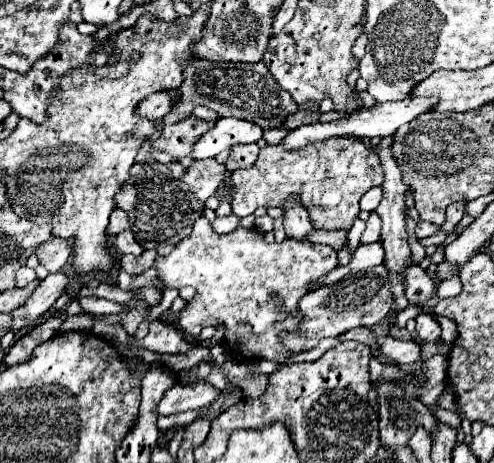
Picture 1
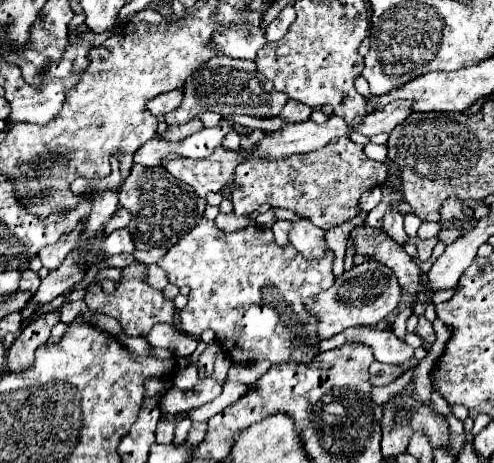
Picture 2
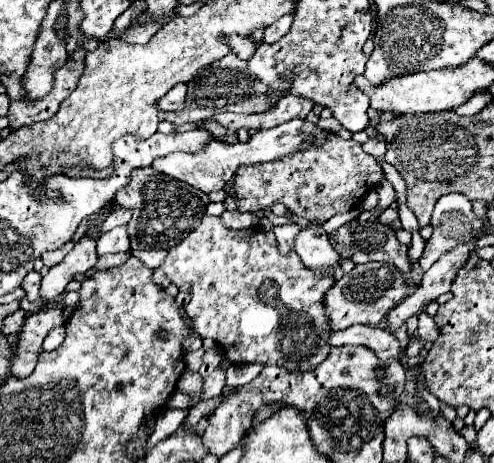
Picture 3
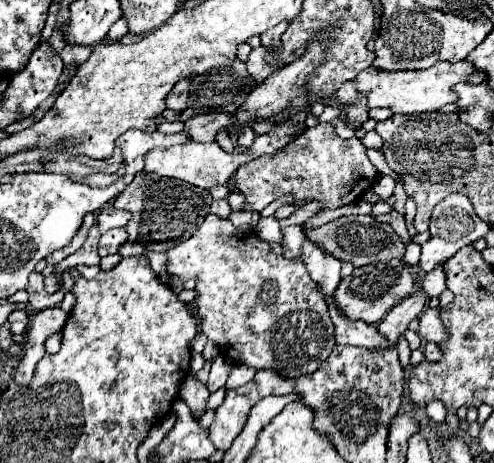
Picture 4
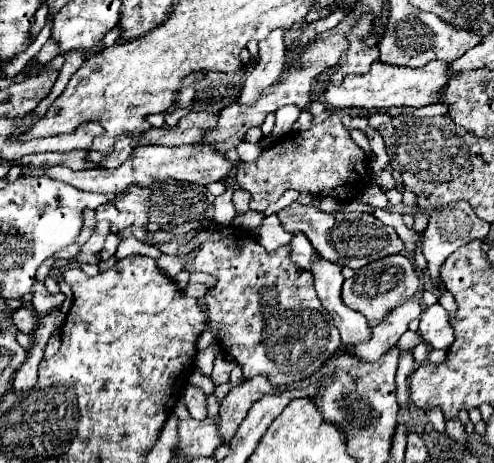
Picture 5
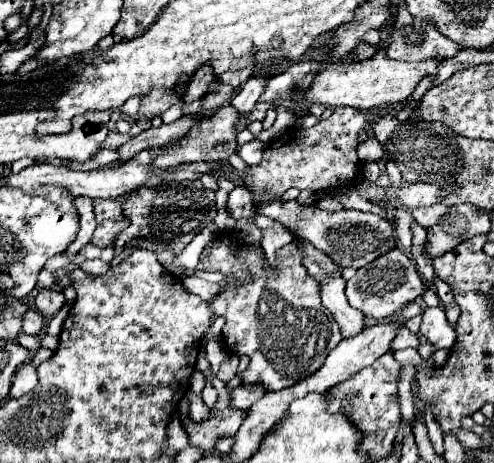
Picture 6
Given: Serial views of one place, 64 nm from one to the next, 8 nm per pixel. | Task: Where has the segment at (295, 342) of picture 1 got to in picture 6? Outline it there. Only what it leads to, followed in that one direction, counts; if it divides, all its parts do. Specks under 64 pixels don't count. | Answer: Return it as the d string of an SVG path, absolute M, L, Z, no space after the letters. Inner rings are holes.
M394 248L394 250L386 252L384 256L376 258L374 262L366 264L364 268L360 268L356 272L354 278L350 278L346 282L348 304L352 308L358 308L364 316L376 318L376 320L384 320L384 318L400 312L400 308L404 308L404 304L414 302L416 298L422 296L422 292L424 292L424 284L416 272L414 260L408 258L400 248Z

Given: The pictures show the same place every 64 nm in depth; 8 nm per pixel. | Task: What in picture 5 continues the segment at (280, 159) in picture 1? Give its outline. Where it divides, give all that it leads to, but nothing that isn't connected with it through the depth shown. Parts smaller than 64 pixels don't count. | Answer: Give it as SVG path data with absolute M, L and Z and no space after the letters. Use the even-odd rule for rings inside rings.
M336 110L322 124L316 124L306 132L290 132L286 138L262 150L256 162L242 162L238 166L236 182L242 190L250 192L250 210L264 212L286 190L350 201L360 194L360 190L370 186L368 158L344 128L344 114L348 114L348 110Z

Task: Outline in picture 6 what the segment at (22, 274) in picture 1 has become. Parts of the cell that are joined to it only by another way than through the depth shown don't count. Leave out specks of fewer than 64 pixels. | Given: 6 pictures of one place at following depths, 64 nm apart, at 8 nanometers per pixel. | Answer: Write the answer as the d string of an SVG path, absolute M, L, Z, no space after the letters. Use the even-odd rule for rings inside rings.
M38 290L38 296L34 298L34 306L36 310L44 316L44 318L52 318L62 306L64 306L64 294L62 292L52 292L52 290Z

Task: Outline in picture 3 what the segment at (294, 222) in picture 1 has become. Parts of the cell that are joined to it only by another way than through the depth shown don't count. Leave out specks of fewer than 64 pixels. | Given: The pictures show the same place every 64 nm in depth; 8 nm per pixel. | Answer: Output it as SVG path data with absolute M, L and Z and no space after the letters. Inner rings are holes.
M322 226L302 228L294 240L294 252L302 258L304 266L312 270L324 270L328 274L334 274L334 268L340 260Z

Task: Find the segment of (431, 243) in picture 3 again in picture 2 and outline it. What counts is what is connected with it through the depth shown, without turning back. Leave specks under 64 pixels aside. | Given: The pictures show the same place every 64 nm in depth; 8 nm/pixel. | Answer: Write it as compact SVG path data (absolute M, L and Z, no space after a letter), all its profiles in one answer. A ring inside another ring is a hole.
M448 198L440 210L440 240L444 244L452 244L456 238L460 238L464 232L468 232L472 228L474 218L468 218L464 214L464 206L460 204L460 198Z

